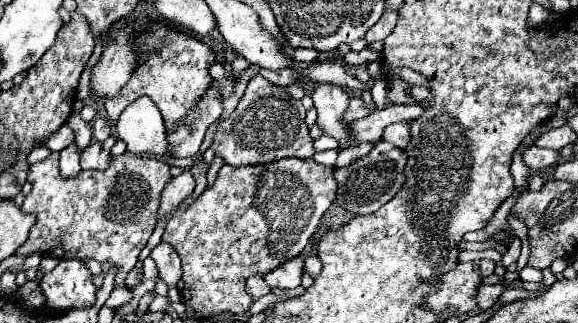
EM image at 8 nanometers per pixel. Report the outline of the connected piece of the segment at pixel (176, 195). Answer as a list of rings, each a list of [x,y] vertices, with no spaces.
[[[192,166],[184,168],[184,172],[176,178],[172,178],[160,196],[160,208],[158,208],[158,218],[166,216],[170,210],[174,210],[186,196],[190,196],[194,190],[194,176],[192,176]]]

